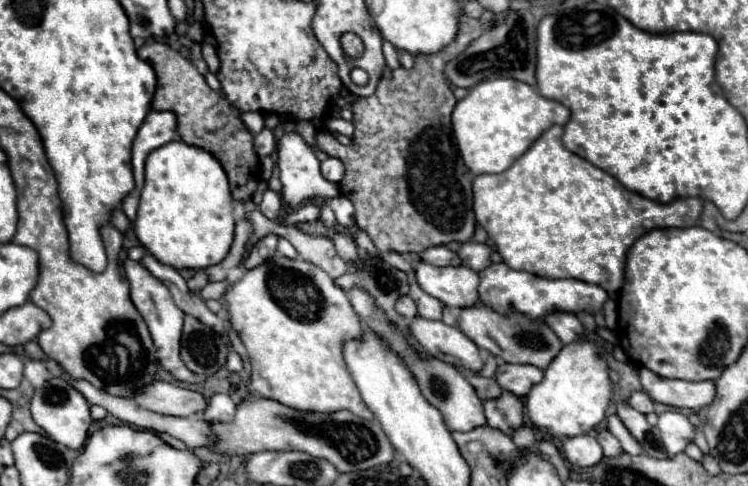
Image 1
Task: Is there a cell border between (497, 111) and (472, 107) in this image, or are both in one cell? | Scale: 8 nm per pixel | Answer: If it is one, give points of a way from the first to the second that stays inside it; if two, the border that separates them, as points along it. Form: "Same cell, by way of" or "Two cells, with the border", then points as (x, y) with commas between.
Same cell, by way of (484, 108)

